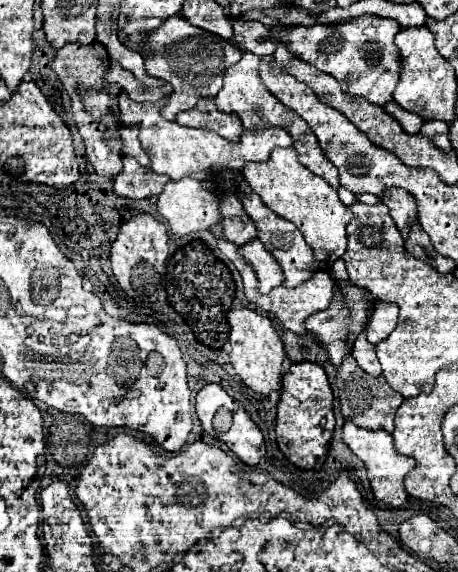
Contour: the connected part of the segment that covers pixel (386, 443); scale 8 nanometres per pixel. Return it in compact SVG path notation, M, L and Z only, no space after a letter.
M346 420L344 428L342 428L342 440L350 446L350 450L364 462L366 470L368 470L368 480L372 486L372 492L376 496L376 500L400 508L408 494L404 490L404 476L414 468L414 458L410 456L402 456L392 442L392 436L386 430L368 430L362 426L356 426L352 420Z

